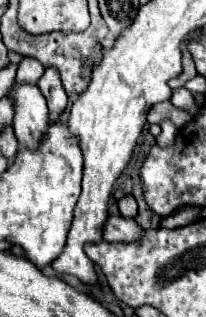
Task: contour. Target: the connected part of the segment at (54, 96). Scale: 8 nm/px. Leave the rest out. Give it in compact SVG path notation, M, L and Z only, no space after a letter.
M46 68L46 72L38 80L38 88L48 102L50 114L56 114L56 116L62 114L66 108L68 96L66 96L66 90L62 86L62 80L60 80L60 74L56 68Z

